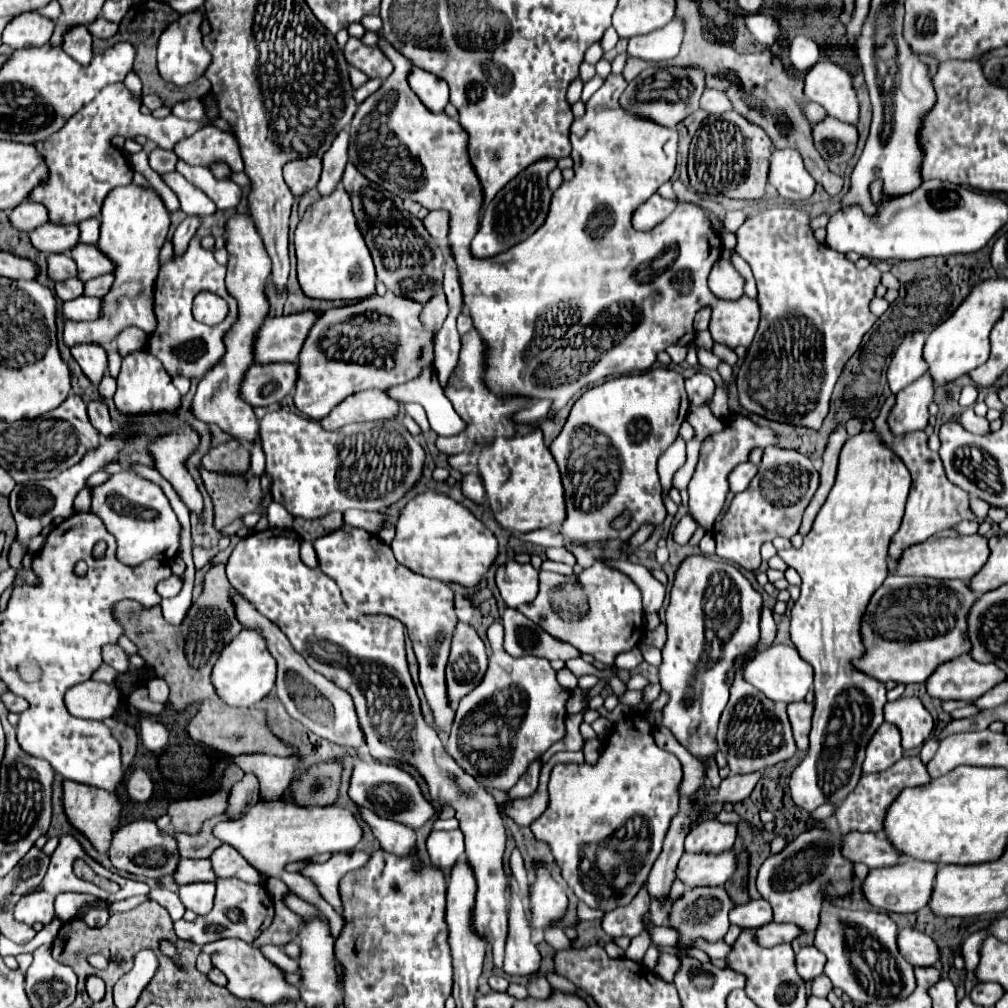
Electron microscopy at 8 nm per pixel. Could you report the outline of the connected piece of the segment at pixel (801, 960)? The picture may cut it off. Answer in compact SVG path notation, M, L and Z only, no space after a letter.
M803 947L797 953L797 969L799 969L799 975L805 981L813 981L817 975L823 973L825 961L827 961L827 957L823 957L823 953L817 947Z

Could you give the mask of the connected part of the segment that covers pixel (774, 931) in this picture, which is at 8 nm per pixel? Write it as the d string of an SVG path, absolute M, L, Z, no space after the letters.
M767 923L761 929L757 929L757 939L761 945L767 947L775 947L779 943L789 943L793 939L797 939L799 935L803 935L803 929L791 923Z

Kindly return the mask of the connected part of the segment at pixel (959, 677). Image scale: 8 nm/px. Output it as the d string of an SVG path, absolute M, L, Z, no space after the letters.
M963 655L955 661L949 661L947 665L941 665L941 669L927 679L927 693L941 701L973 701L991 691L995 685L1003 683L1005 679L1007 673L997 665L983 665L969 655Z

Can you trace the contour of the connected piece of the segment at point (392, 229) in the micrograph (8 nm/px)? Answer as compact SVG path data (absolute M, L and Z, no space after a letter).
M347 163L345 167L343 187L351 195L359 229L371 249L377 281L385 283L385 287L395 295L405 295L419 303L427 303L443 287L443 253L435 239L415 215L405 211L393 193L369 181L353 163Z

